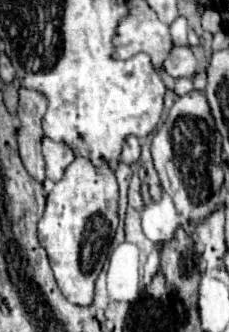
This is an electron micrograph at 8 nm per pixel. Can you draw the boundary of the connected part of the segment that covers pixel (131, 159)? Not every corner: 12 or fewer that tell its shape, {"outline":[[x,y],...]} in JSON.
{"outline":[[127,138],[121,160],[125,164],[135,164],[141,154],[139,140]]}

